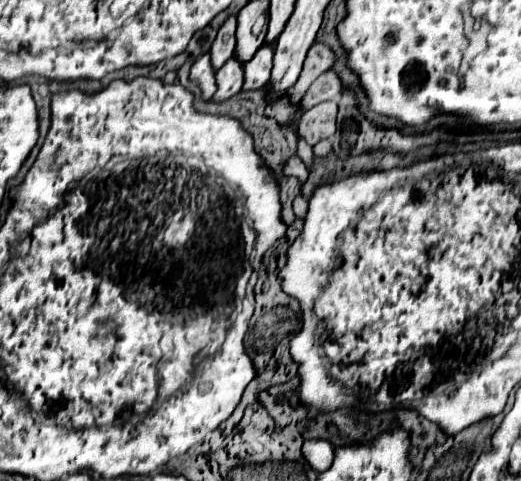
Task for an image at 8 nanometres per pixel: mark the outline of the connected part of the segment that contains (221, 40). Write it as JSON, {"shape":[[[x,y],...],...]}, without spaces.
{"shape":[[[230,16],[218,30],[218,36],[212,44],[212,66],[218,70],[232,54],[236,48],[236,16]]]}

